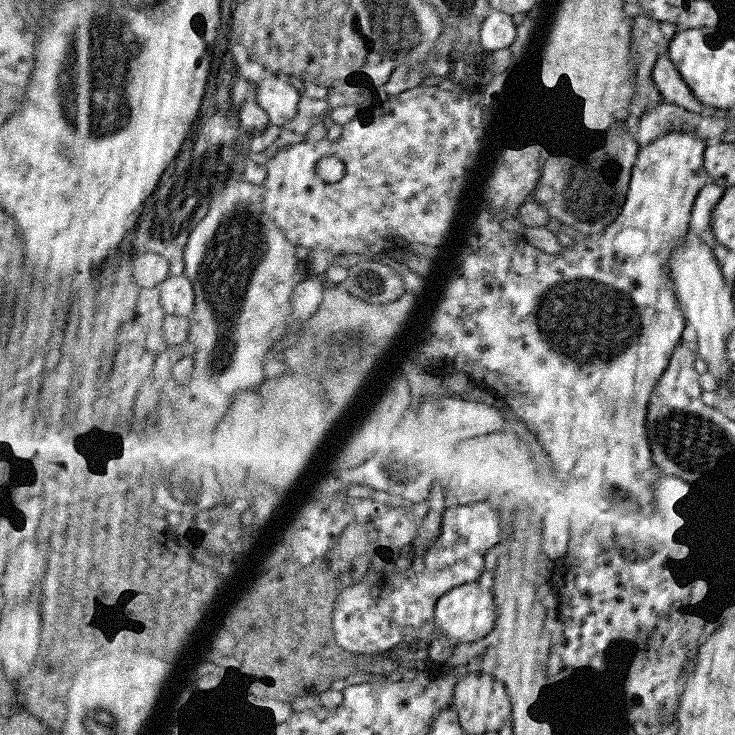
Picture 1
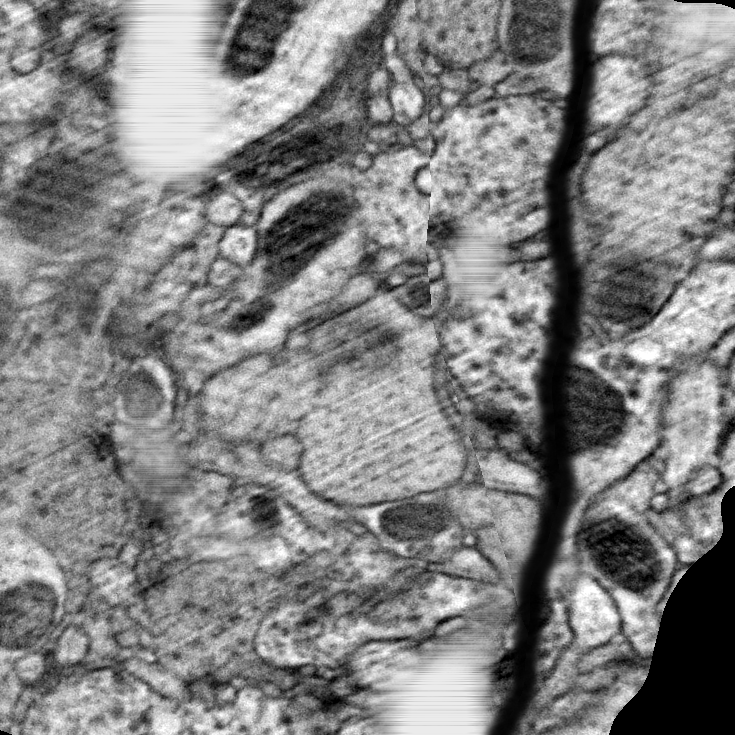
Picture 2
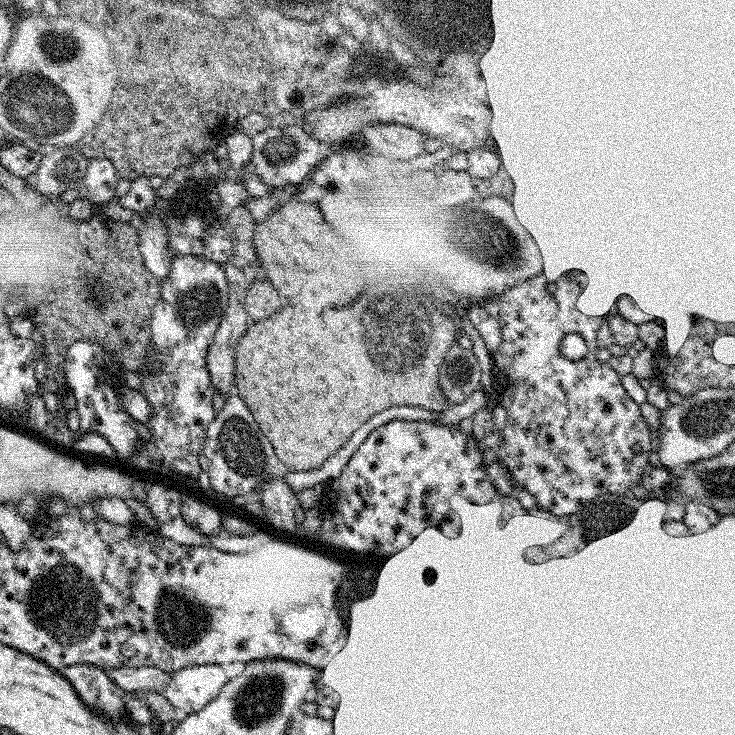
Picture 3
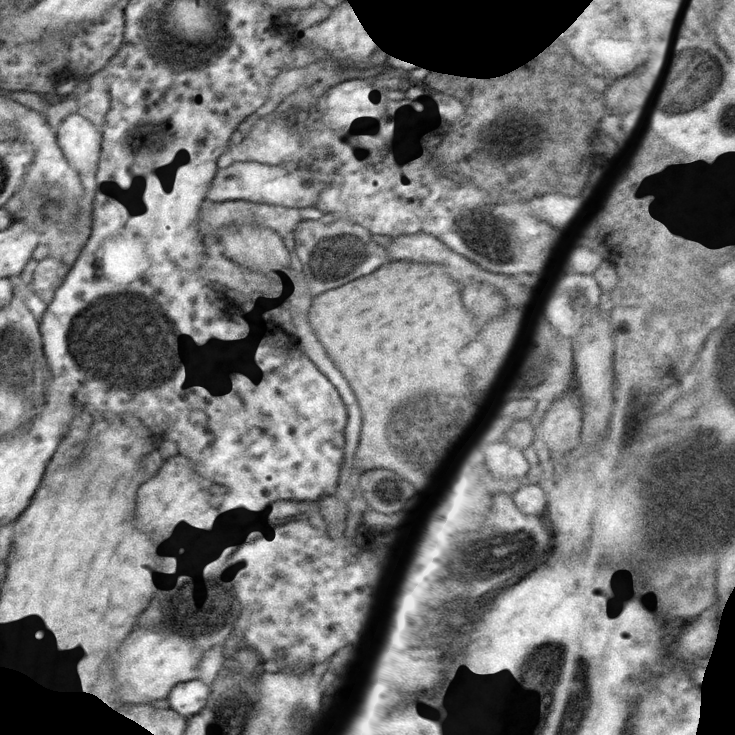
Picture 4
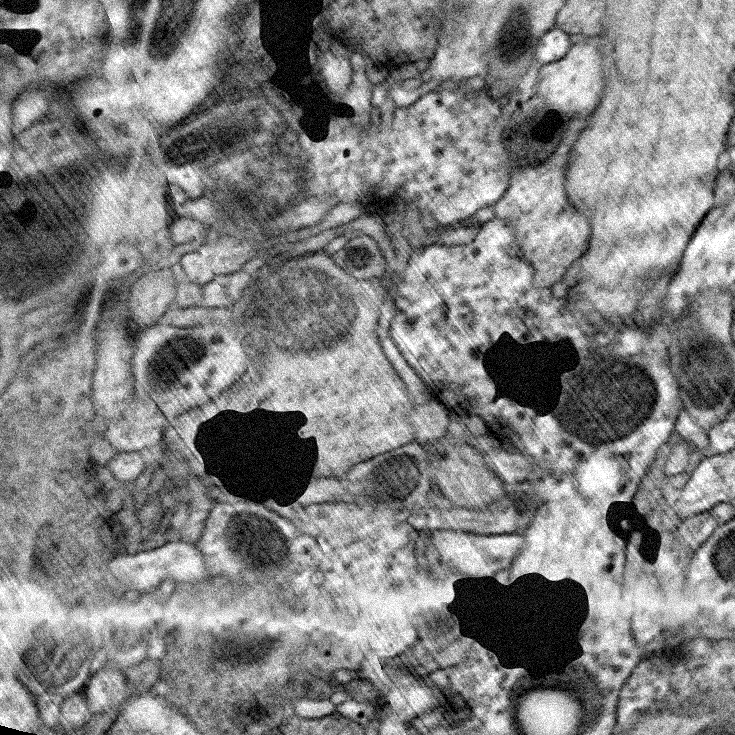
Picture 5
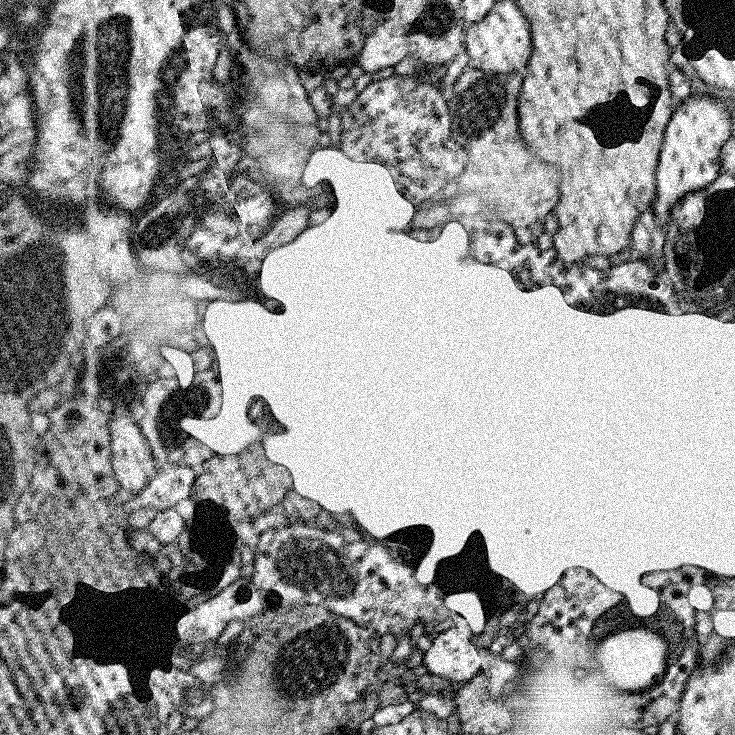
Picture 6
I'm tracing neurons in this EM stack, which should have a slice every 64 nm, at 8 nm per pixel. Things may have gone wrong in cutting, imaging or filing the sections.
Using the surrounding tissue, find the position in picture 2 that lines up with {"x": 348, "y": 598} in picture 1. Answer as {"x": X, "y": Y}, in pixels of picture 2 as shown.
{"x": 284, "y": 609}

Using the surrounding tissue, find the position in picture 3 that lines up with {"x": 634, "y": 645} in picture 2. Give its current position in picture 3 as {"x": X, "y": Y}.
{"x": 178, "y": 730}

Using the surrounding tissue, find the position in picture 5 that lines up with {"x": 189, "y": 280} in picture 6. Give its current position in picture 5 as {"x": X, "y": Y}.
{"x": 200, "y": 204}

